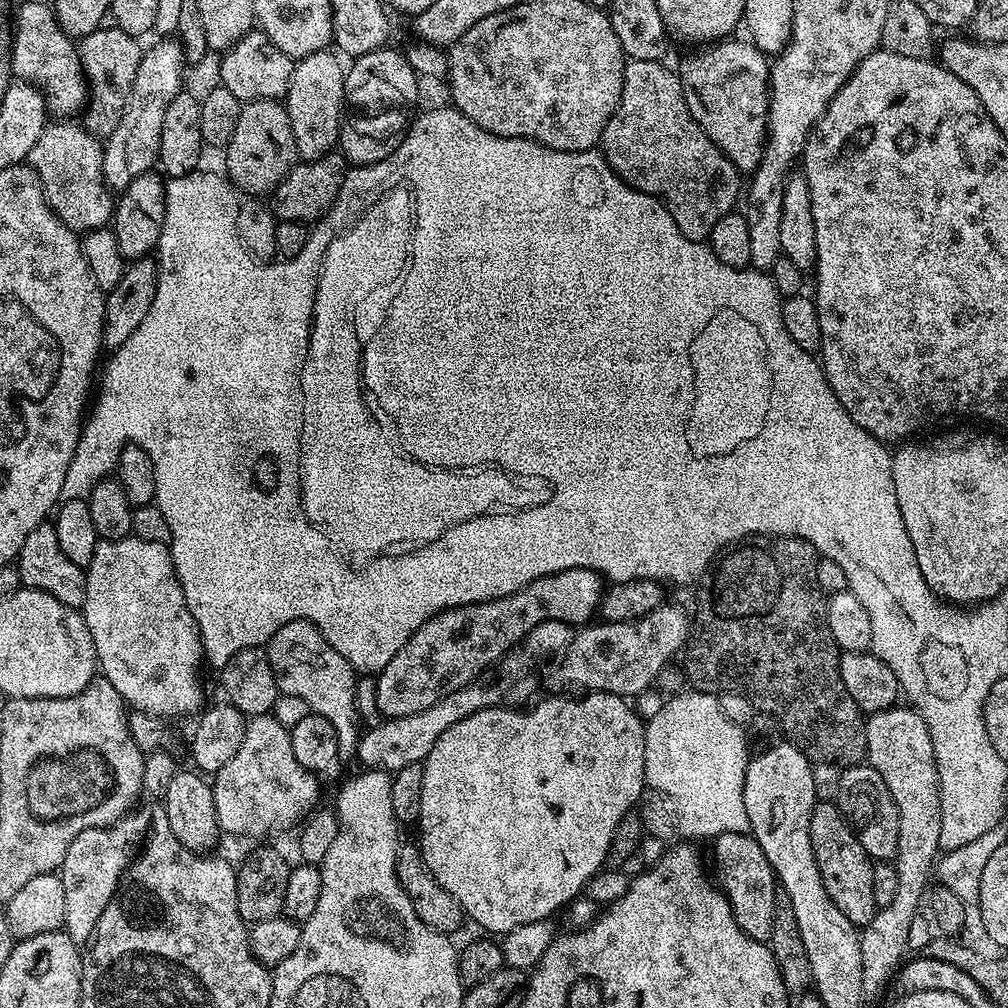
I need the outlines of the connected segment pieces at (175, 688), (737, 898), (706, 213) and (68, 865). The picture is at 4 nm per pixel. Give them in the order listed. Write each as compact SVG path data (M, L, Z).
M134 535L123 536L121 540L97 539L94 558L86 569L86 602L82 615L94 640L99 671L118 690L129 709L147 710L161 718L201 711L205 703L204 688L200 685L204 647L194 614L186 606L168 544L146 542Z
M724 832L715 837L712 852L716 855L716 876L719 887L722 889L724 896L730 902L734 918L738 926L750 938L767 942L770 938L770 930L774 930L774 910L776 909L776 894L778 891L778 881L776 874L773 872L766 854L762 854L762 846L748 832Z
M628 60L625 63L620 101L604 127L602 155L612 171L631 188L661 200L686 238L704 242L714 230L714 222L737 207L736 199L742 196L742 174L734 162L730 162L730 158L718 150L702 126L694 122L684 101L679 75L673 69L671 72L666 65L659 60Z
M137 806L107 828L82 830L82 834L70 842L58 875L62 882L62 894L66 894L63 931L78 946L87 945L96 935L98 918L102 918L102 910L106 910L110 898L116 893L125 870L136 859L151 824L152 808Z

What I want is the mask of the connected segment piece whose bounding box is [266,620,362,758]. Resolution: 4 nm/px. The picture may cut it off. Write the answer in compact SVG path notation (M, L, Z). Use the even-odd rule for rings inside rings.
M286 622L266 645L268 661L274 670L277 689L283 695L302 698L311 711L329 720L338 734L340 756L351 757L362 735L361 713L356 703L358 673L310 622Z

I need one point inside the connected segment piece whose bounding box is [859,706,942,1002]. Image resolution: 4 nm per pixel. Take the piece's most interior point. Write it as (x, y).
(898, 742)

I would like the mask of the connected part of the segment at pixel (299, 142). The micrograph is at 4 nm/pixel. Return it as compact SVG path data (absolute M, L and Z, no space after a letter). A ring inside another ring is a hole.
M316 51L293 65L284 105L290 114L296 155L301 161L316 160L319 156L326 155L337 147L340 139L346 68L345 65L340 65L339 59L341 57L335 51Z

